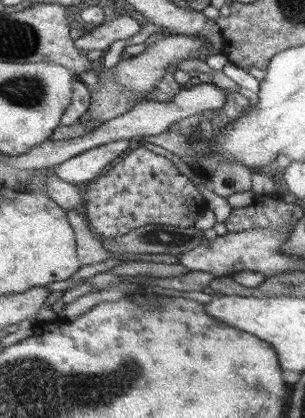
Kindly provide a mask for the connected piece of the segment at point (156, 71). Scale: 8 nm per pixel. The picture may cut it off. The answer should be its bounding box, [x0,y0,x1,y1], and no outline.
[89,34,204,125]

